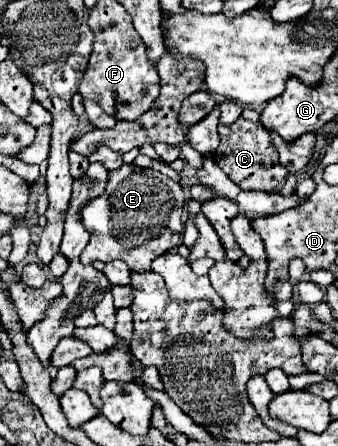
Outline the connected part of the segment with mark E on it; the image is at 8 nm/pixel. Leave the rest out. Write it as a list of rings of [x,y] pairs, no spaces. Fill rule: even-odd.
[[[133,163],[121,165],[111,171],[111,179],[105,193],[83,207],[81,221],[91,233],[91,241],[81,253],[83,265],[93,261],[115,261],[121,259],[131,271],[147,271],[155,257],[167,253],[181,243],[185,229],[183,223],[183,189],[179,183],[171,181],[153,169],[143,169]]]

